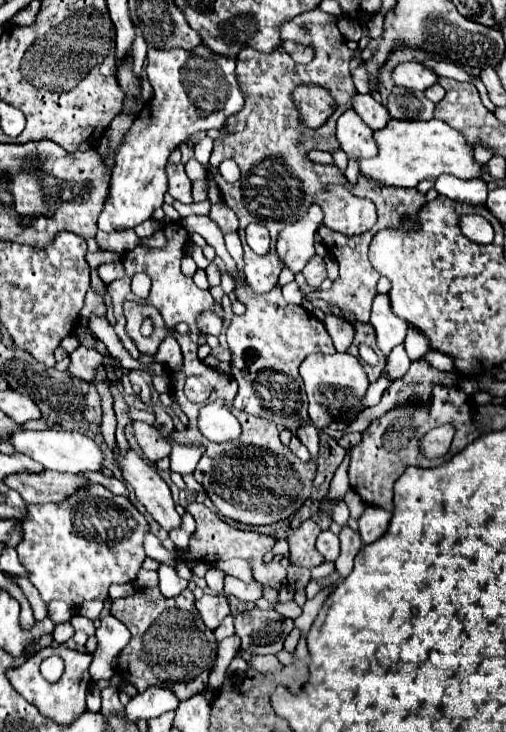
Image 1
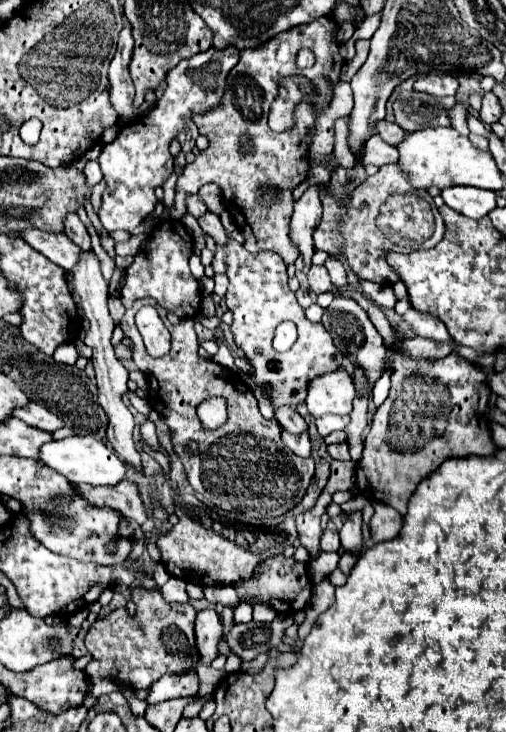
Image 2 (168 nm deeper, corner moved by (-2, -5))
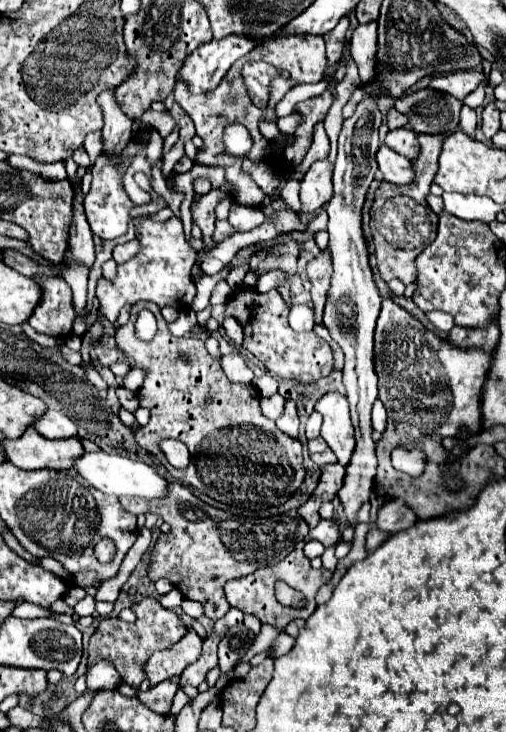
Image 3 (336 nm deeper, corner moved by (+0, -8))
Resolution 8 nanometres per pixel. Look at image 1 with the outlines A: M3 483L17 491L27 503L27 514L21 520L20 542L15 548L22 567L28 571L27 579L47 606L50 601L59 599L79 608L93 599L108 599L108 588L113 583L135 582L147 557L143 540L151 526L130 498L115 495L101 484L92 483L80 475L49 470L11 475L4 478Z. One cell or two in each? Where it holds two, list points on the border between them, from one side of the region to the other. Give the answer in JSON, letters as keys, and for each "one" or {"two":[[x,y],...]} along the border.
{"A":{"two":[[91,482],[84,488],[79,488],[58,502],[27,504]]}}

